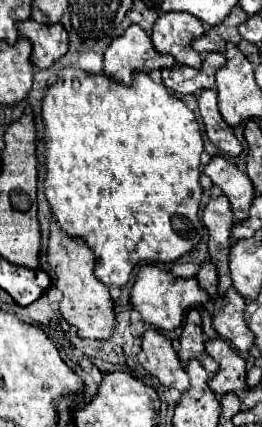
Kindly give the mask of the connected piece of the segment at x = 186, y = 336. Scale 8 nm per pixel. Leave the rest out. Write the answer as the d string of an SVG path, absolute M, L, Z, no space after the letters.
M192 308L186 314L184 320L184 328L180 334L180 350L178 350L178 358L182 364L186 364L190 358L198 358L202 362L202 366L214 374L218 364L204 352L204 334L200 328L200 314L196 308Z

